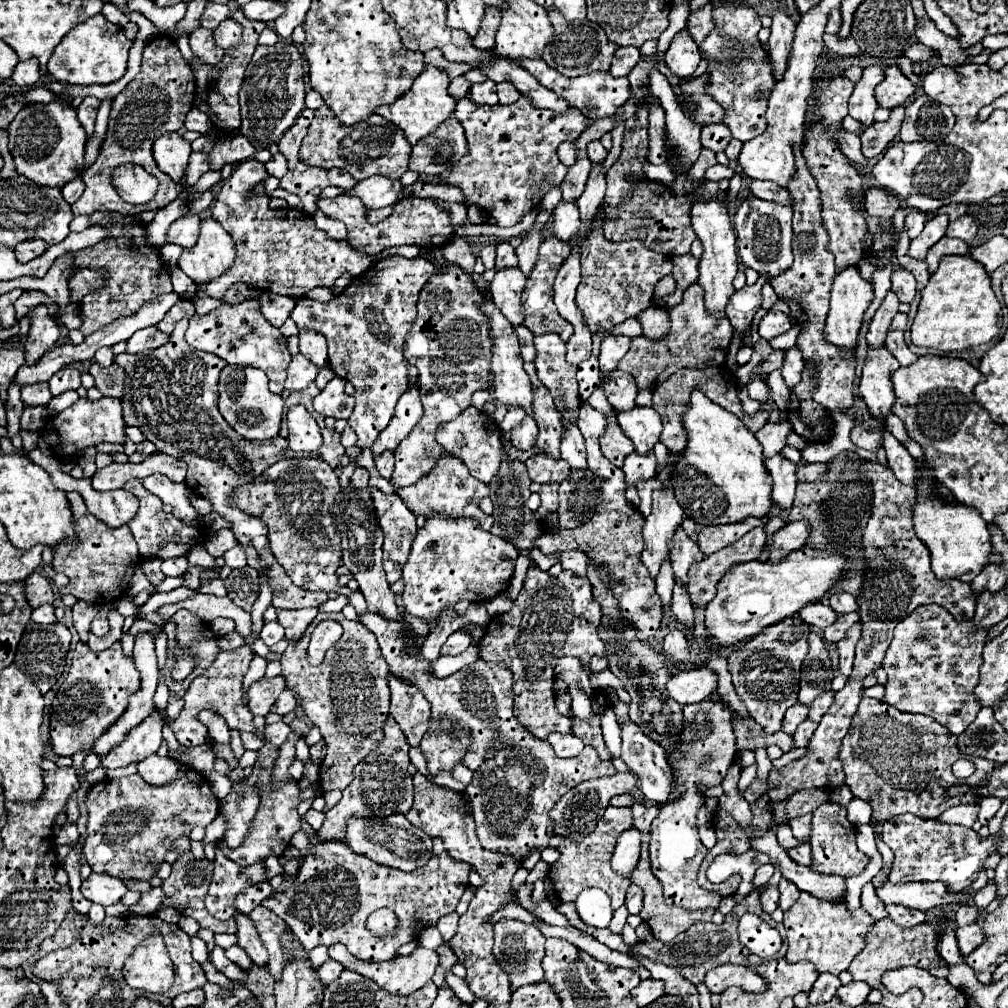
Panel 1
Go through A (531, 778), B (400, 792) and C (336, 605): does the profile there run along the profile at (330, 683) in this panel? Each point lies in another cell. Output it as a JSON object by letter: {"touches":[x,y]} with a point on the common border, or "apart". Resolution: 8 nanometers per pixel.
{"A":{"touches":[377,643]},"B":{"touches":[366,755]},"C":{"touches":[329,612]}}

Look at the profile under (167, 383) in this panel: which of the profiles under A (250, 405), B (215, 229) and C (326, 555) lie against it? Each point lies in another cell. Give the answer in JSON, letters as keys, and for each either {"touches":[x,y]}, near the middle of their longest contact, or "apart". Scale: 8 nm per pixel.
{"A":{"touches":[218,397]},"B":"apart","C":{"touches":[266,531]}}

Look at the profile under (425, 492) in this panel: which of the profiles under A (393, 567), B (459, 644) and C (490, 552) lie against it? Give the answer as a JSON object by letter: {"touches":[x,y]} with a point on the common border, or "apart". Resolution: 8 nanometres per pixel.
{"A":{"touches":[405,504]},"B":"apart","C":{"touches":[461,518]}}

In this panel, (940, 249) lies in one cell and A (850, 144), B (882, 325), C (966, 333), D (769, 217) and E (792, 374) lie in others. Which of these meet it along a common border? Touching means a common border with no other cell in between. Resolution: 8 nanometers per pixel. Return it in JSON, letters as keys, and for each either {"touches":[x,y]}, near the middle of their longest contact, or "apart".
{"A":"apart","B":"apart","C":{"touches":[948,255]},"D":"apart","E":"apart"}

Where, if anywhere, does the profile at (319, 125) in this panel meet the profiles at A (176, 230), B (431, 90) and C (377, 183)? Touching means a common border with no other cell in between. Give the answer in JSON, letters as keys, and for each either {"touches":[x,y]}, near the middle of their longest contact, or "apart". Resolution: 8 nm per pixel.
{"A":"apart","B":{"touches":[395,126]},"C":{"touches":[378,174]}}

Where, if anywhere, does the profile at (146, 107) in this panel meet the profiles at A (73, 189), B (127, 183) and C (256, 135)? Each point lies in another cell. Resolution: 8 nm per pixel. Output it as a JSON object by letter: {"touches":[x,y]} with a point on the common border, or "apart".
{"A":{"touches":[83,190]},"B":{"touches":[133,163]},"C":"apart"}

